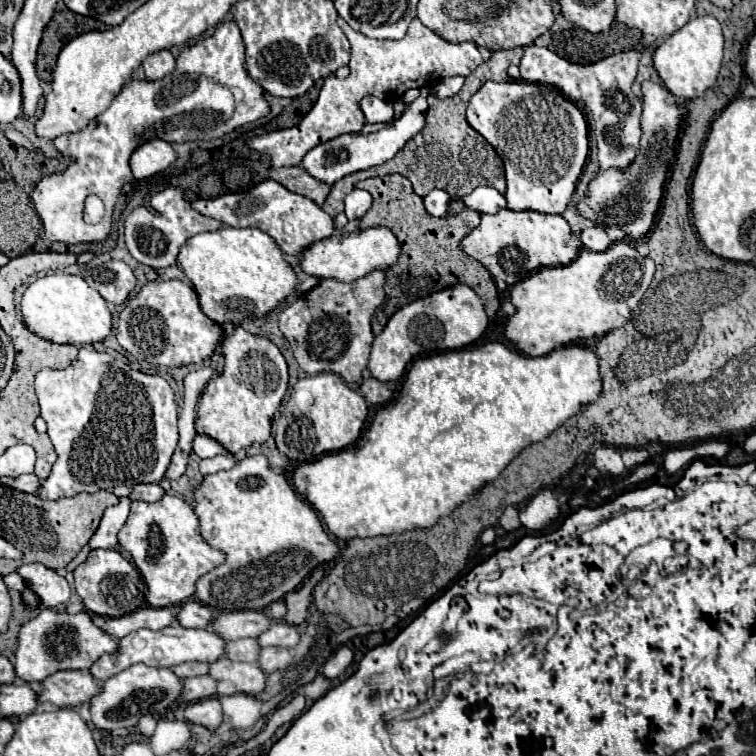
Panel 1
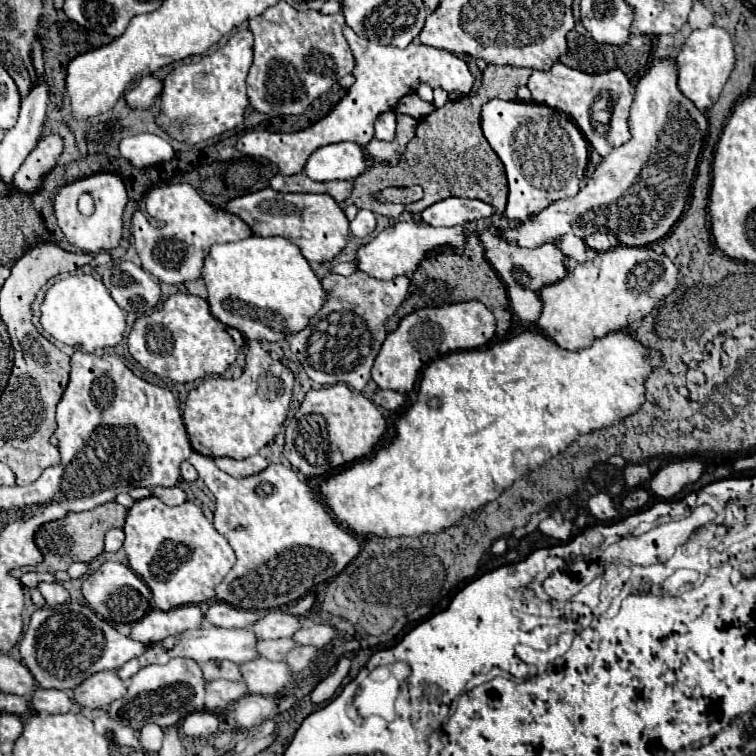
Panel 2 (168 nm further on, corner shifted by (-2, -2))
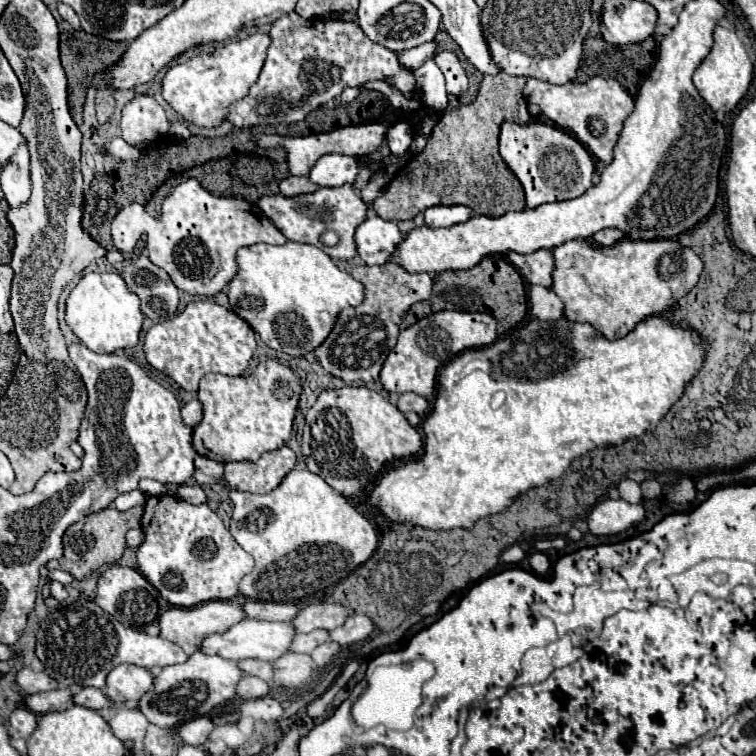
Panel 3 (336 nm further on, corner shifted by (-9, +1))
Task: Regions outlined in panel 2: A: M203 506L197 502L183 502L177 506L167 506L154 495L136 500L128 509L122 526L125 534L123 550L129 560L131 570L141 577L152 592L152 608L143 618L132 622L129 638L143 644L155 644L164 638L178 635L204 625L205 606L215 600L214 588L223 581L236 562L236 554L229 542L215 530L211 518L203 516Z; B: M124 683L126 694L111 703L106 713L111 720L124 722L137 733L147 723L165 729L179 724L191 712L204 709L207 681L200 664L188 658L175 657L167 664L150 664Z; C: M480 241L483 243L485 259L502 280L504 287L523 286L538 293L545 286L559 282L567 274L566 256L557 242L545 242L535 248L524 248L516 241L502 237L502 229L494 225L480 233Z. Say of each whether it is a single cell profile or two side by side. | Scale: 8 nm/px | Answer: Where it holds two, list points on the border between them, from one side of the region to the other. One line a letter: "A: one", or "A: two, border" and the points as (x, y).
A: two, border (202, 605), (189, 603), (178, 605), (168, 610), (152, 607)
B: one
C: one

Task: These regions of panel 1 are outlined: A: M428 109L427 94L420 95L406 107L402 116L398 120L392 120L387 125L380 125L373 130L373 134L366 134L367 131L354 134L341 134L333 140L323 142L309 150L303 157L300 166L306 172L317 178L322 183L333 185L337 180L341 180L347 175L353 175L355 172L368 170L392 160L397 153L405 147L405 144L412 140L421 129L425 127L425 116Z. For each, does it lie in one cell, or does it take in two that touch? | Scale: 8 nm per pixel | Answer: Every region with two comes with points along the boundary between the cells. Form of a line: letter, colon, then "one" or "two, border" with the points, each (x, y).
A: one

